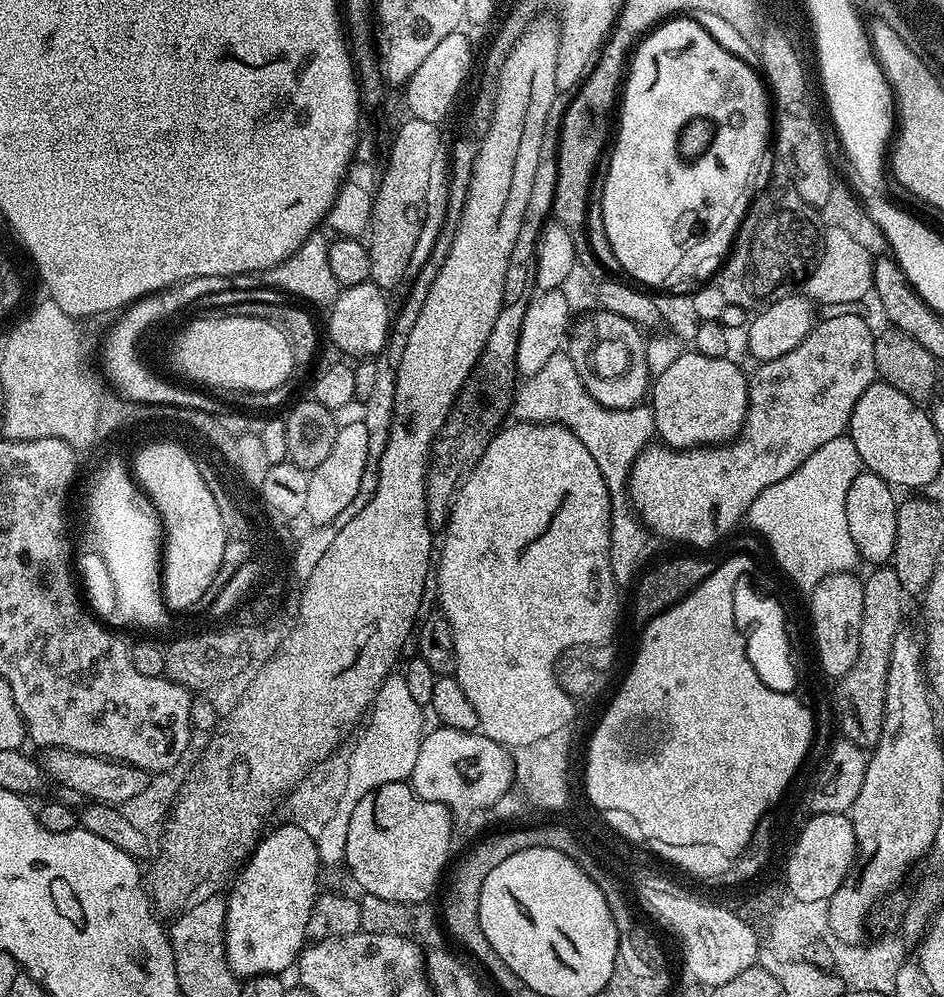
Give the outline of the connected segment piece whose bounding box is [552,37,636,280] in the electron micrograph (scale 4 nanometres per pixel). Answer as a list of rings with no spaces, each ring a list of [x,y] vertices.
[[[611,37],[605,40],[592,68],[581,81],[579,91],[568,104],[560,126],[552,212],[554,216],[558,215],[555,216],[557,223],[566,227],[570,238],[573,239],[575,258],[579,269],[588,271],[594,280],[603,279],[606,273],[596,255],[590,250],[585,230],[585,218],[581,212],[588,203],[590,182],[596,171],[596,166],[603,157],[602,150],[606,142],[608,116],[612,106],[614,108],[617,103],[618,93],[621,91],[626,76],[628,55],[635,46],[636,43],[632,40],[614,40]]]

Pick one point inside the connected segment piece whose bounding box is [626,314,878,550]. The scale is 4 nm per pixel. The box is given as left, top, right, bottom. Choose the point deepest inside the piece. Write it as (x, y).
(796, 403)

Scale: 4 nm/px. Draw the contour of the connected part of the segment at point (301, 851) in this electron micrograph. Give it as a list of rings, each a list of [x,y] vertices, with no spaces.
[[[280,824],[279,826],[276,826],[276,829],[273,830],[272,833],[265,835],[263,839],[257,843],[256,847],[252,850],[252,855],[248,857],[246,863],[239,869],[240,877],[236,880],[236,885],[232,888],[232,893],[227,893],[226,899],[228,902],[228,909],[226,910],[226,922],[224,923],[224,945],[226,946],[226,958],[230,962],[230,966],[236,971],[237,976],[241,978],[247,978],[249,976],[257,976],[258,974],[270,974],[271,976],[277,975],[277,974],[284,974],[287,973],[287,968],[290,967],[290,969],[297,963],[297,959],[302,951],[302,949],[305,947],[306,944],[306,937],[308,934],[308,923],[310,922],[310,910],[314,906],[314,902],[316,901],[316,897],[318,895],[318,887],[316,888],[316,875],[319,874],[320,870],[322,871],[322,863],[319,858],[318,850],[314,846],[314,842],[310,838],[310,834],[306,834],[306,830],[302,830],[298,826],[294,826],[293,824]]]

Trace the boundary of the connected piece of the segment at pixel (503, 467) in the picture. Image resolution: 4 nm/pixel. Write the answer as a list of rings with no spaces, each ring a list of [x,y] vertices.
[[[512,422],[507,426],[501,427],[492,437],[492,441],[486,446],[479,462],[472,468],[471,474],[465,478],[463,484],[459,485],[458,491],[453,499],[452,507],[448,514],[448,522],[442,537],[442,543],[438,548],[438,563],[436,566],[436,575],[434,577],[434,593],[440,599],[438,604],[439,611],[443,612],[444,617],[450,622],[450,630],[454,638],[454,654],[456,655],[456,671],[454,673],[458,686],[466,693],[466,698],[470,698],[470,703],[474,705],[474,710],[478,714],[480,723],[479,731],[489,736],[494,742],[503,744],[509,750],[515,750],[518,747],[526,746],[529,740],[536,740],[536,737],[544,736],[544,733],[552,732],[558,728],[564,721],[568,720],[574,711],[574,706],[564,700],[564,692],[552,684],[552,656],[564,648],[564,644],[576,644],[576,640],[604,640],[604,636],[609,636],[610,632],[618,632],[618,629],[612,625],[612,620],[622,620],[622,610],[620,610],[620,596],[616,593],[618,589],[617,580],[611,570],[611,524],[612,524],[612,493],[608,491],[605,478],[601,470],[598,470],[598,462],[590,455],[590,450],[582,446],[582,438],[574,434],[566,426],[561,424],[526,424],[523,422]]]

